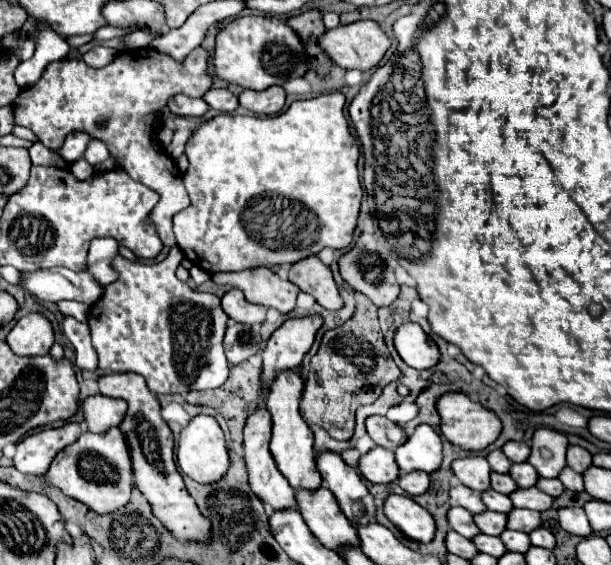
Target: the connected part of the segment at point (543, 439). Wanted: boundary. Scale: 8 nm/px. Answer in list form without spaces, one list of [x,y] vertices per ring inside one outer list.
[[[538,428],[532,438],[532,452],[528,456],[528,462],[540,476],[556,478],[566,464],[566,448],[568,440],[562,432],[556,432],[552,428]]]

